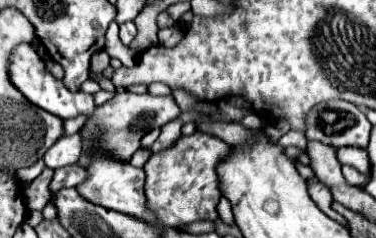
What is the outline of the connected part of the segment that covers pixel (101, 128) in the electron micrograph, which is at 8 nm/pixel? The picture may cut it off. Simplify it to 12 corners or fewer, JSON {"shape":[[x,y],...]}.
{"shape":[[115,93],[82,128],[91,145],[129,161],[145,133],[177,119],[171,95]]}

